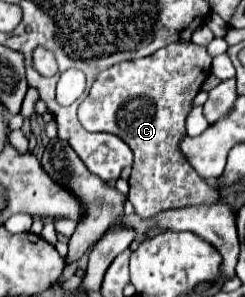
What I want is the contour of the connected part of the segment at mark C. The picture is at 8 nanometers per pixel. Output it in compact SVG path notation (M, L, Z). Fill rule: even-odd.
M181 39L155 51L149 57L123 61L123 63L109 67L97 77L87 99L79 107L79 121L87 131L113 133L131 147L135 155L135 163L133 163L133 171L129 177L131 189L127 197L133 203L135 213L143 219L153 217L165 209L211 205L211 203L217 203L217 199L221 197L217 187L211 187L205 179L201 179L199 173L195 173L195 169L191 167L191 163L187 163L187 157L179 151L179 143L187 135L185 119L189 111L193 109L193 99L199 93L205 79L209 77L209 71L211 71L211 55L207 53L207 49L193 41Z

